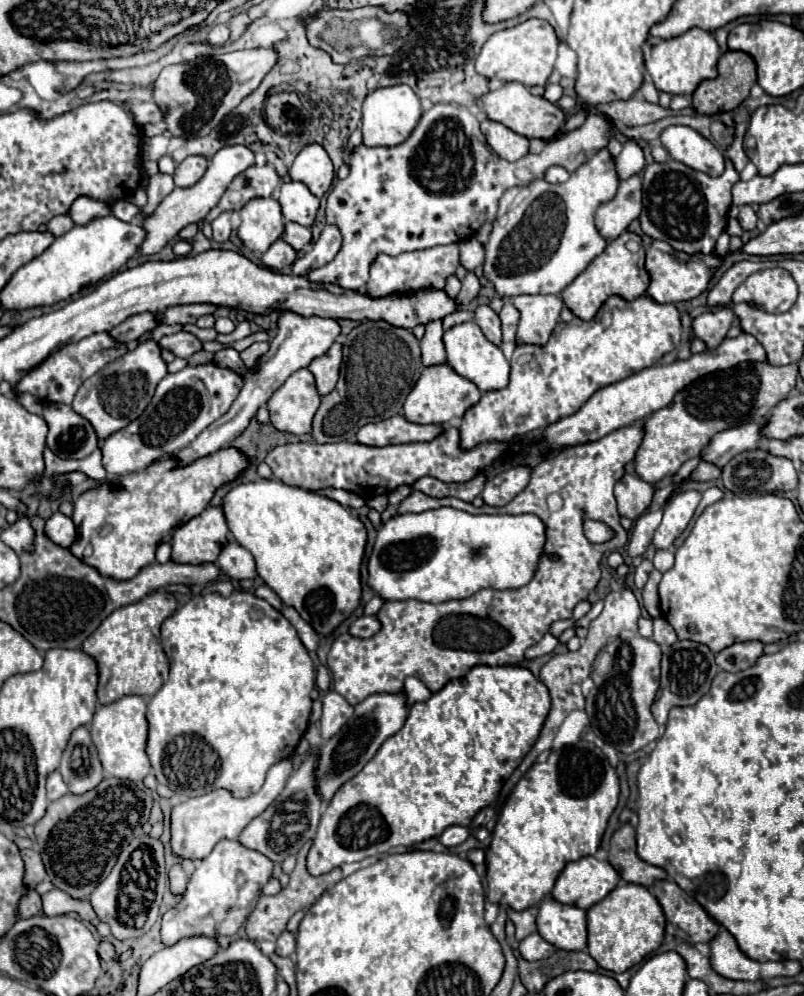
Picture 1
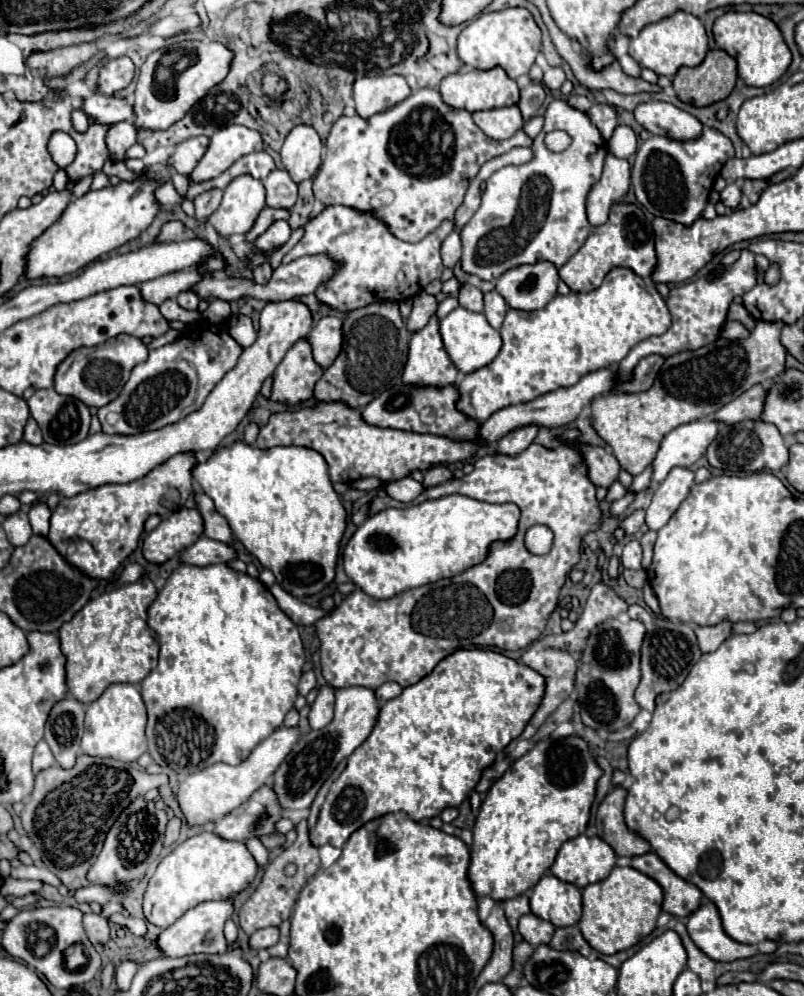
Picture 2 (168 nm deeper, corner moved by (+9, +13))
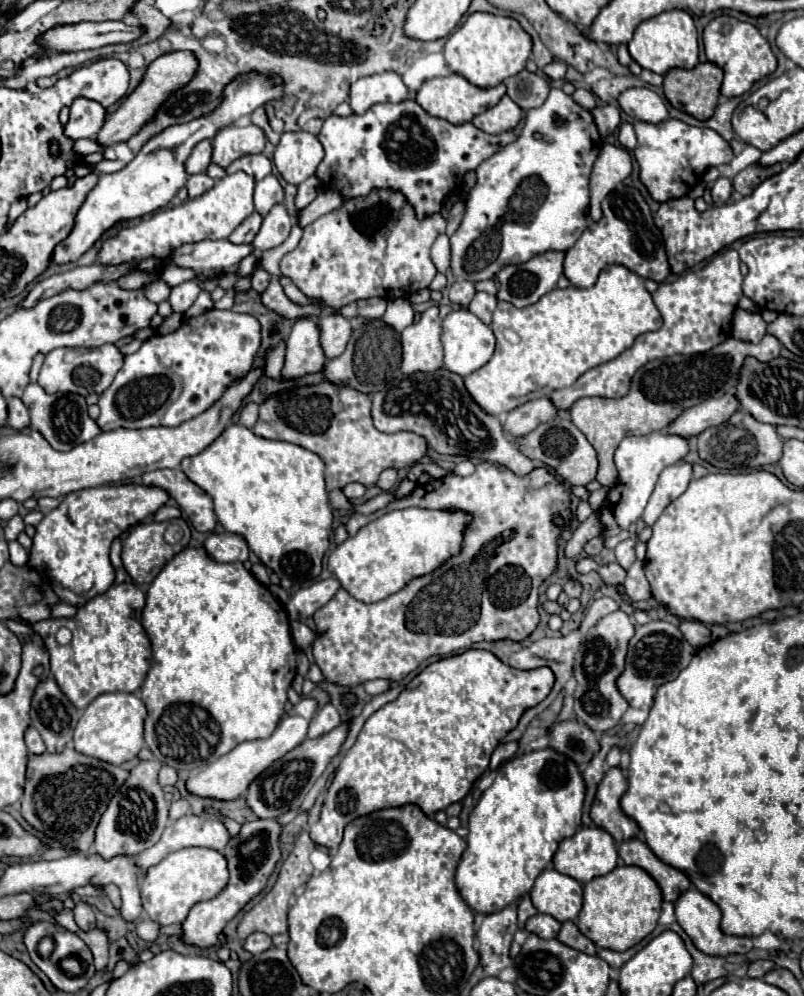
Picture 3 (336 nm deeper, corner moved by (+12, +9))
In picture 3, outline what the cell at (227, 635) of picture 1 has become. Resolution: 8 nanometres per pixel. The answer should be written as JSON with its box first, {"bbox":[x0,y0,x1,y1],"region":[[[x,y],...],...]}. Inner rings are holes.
{"bbox":[141,548,297,772],"region":[[[185,548],[171,562],[167,562],[165,568],[153,580],[153,584],[147,592],[147,604],[143,608],[141,624],[143,624],[143,628],[151,640],[151,646],[153,646],[153,664],[151,664],[151,670],[141,686],[141,698],[143,698],[147,712],[149,712],[149,716],[145,720],[145,744],[159,762],[173,766],[173,768],[183,766],[183,772],[185,770],[195,772],[195,770],[215,762],[217,758],[229,754],[241,742],[271,736],[271,732],[275,730],[275,726],[283,718],[287,690],[291,688],[291,682],[297,674],[297,650],[295,650],[295,644],[293,644],[293,638],[289,632],[289,620],[287,620],[285,606],[281,602],[277,602],[273,598],[273,594],[269,592],[269,588],[259,584],[255,580],[255,576],[243,568],[241,562],[219,564],[219,562],[211,562],[211,558],[207,558],[203,548]]]}

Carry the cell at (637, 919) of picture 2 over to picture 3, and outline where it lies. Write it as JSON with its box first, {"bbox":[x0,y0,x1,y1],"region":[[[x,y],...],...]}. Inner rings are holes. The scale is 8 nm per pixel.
{"bbox":[577,866,661,952],"region":[[[617,866],[613,872],[585,884],[577,926],[597,948],[625,952],[655,930],[661,904],[661,890],[645,870],[639,870],[639,866]]]}

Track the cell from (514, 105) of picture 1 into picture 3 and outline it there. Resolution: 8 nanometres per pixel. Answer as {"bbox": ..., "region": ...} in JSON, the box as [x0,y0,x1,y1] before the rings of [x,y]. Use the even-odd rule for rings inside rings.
{"bbox":[417,74,505,124],"region":[[[451,74],[445,78],[431,78],[427,80],[419,92],[417,92],[417,102],[431,114],[437,118],[443,118],[451,124],[463,124],[469,122],[473,116],[493,108],[501,98],[505,96],[505,84],[493,86],[493,88],[479,88],[475,84],[471,84],[467,78],[463,78],[461,74]]]}

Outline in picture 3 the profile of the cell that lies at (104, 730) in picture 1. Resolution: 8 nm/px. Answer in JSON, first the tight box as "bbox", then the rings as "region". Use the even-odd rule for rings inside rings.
{"bbox":[75,692,147,764],"region":[[[105,692],[97,696],[83,712],[77,728],[75,728],[75,750],[93,756],[111,764],[123,764],[137,758],[139,750],[143,748],[144,722],[147,718],[147,708],[139,700],[137,694],[125,692]]]}

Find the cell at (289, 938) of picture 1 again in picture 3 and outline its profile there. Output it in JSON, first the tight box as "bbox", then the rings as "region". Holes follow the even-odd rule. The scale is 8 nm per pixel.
{"bbox":[243,932,273,954],"region":[[[253,932],[249,934],[245,940],[243,940],[243,948],[249,952],[249,954],[261,954],[265,950],[269,950],[273,946],[271,942],[271,936],[263,934],[263,932]]]}

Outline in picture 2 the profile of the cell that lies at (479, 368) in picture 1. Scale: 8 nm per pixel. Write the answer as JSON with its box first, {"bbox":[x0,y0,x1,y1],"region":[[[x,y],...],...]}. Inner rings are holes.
{"bbox":[440,306,502,374],"region":[[[458,306],[444,320],[440,320],[440,334],[444,340],[444,348],[450,354],[450,360],[462,374],[470,374],[486,364],[490,364],[498,356],[500,346],[502,346],[500,332],[488,324],[486,316],[480,312],[466,310],[462,306]]]}

